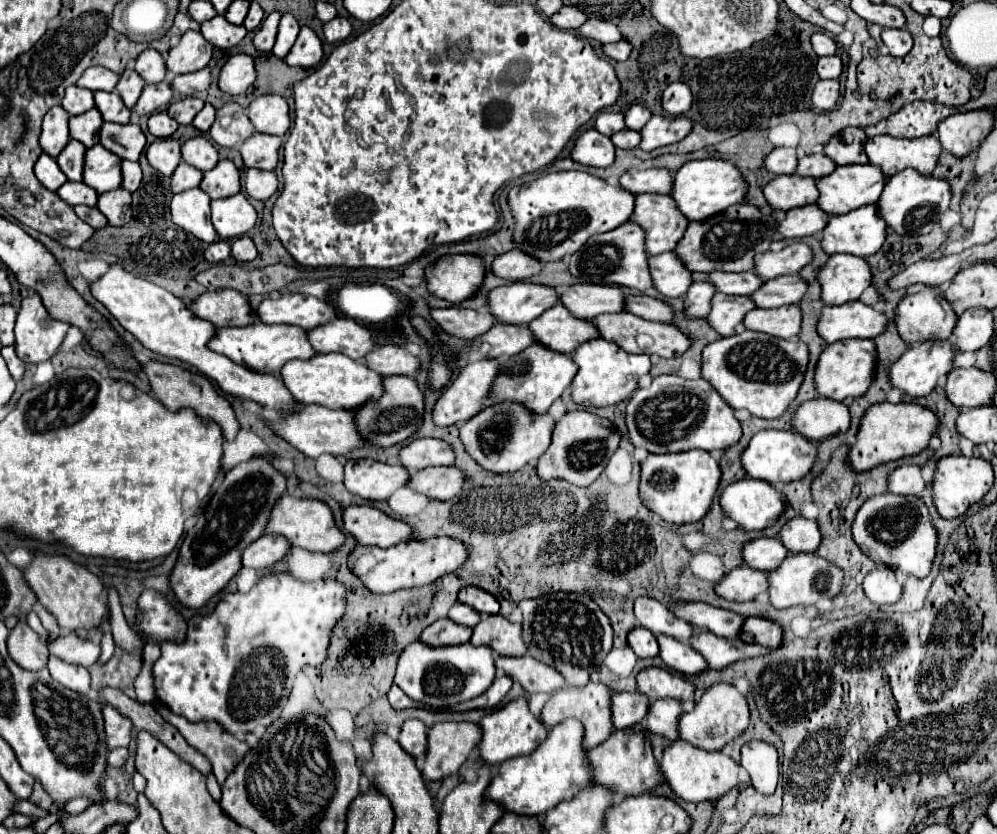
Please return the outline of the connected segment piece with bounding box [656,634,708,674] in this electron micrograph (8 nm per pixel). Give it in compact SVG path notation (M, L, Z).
M658 634L656 640L660 646L660 658L672 670L682 672L682 674L698 674L698 672L708 668L706 660L692 646L678 642L678 640L664 636L664 634Z

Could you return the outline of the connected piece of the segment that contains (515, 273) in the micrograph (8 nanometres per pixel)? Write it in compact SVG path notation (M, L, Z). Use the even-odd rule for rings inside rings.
M510 250L506 254L500 254L494 258L492 270L500 278L510 278L510 280L524 280L542 270L542 262L538 262L534 256L526 254L524 250Z

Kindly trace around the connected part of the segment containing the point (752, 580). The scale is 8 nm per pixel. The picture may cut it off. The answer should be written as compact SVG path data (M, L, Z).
M738 566L728 572L718 584L716 594L722 598L756 598L758 594L766 592L768 588L768 574L762 570L754 570L750 566Z

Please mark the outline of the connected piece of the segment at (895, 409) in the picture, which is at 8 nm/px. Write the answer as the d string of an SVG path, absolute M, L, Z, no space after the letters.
M874 404L870 410L862 416L860 430L858 430L858 440L850 450L850 464L856 466L856 470L870 470L878 464L886 464L904 456L914 456L920 454L922 450L928 448L930 438L938 432L938 416L920 404Z

